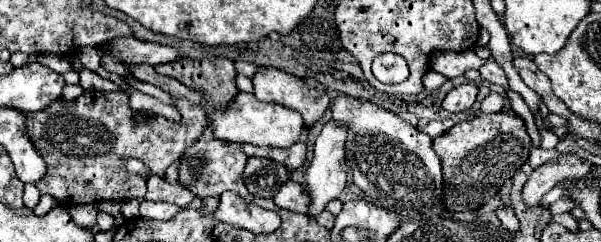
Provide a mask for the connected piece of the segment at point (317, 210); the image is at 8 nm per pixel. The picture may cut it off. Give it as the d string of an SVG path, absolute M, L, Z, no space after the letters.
M333 120L329 124L325 124L325 128L321 130L321 134L315 140L315 148L313 148L313 160L305 170L305 188L307 188L307 196L309 196L309 210L307 216L317 218L331 200L335 200L343 188L345 188L345 178L347 178L347 170L343 166L343 158L345 158L345 138L347 132L345 128L339 128L337 124L333 124Z

